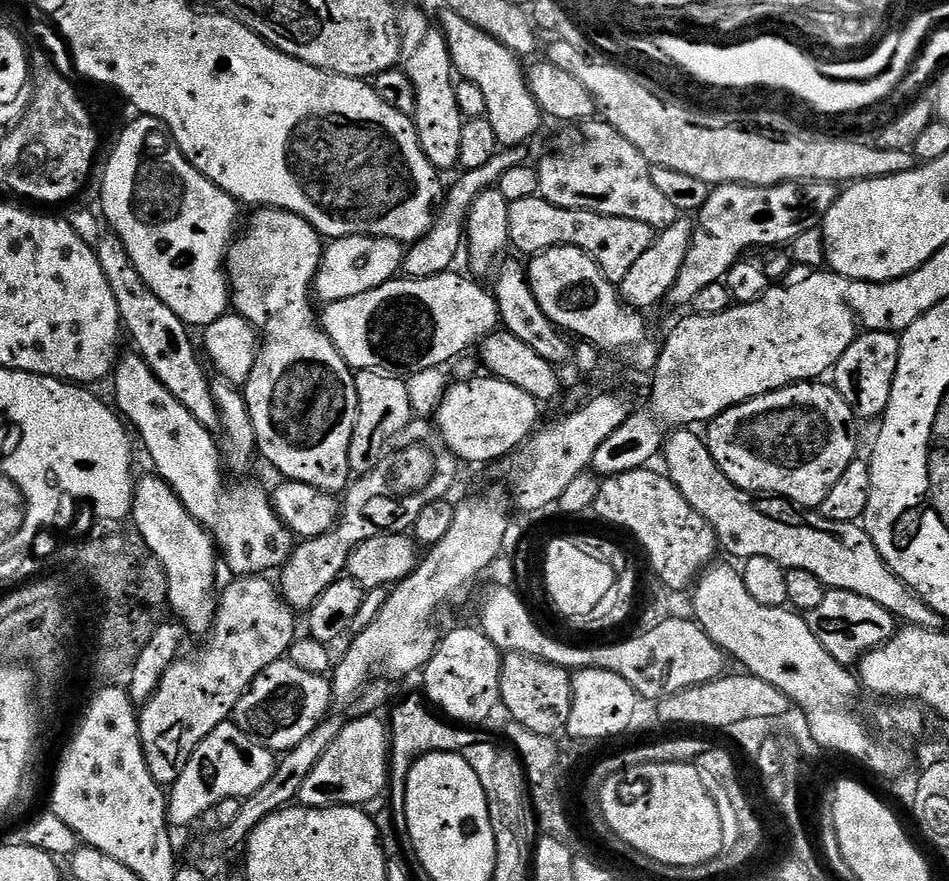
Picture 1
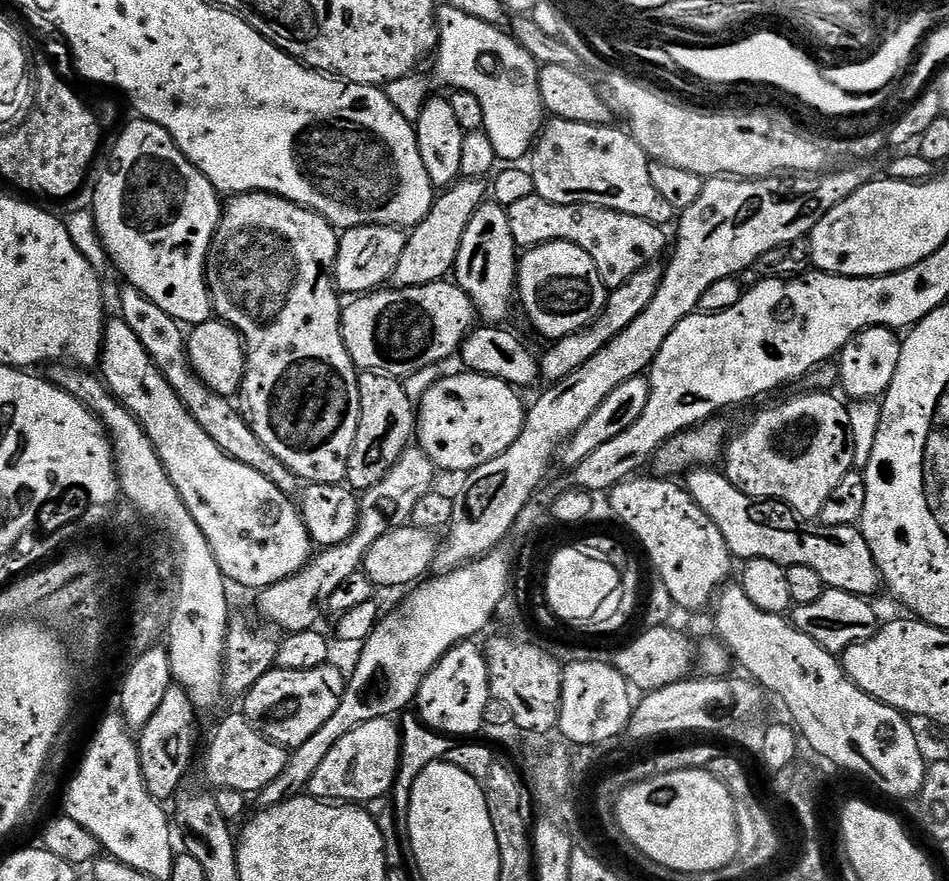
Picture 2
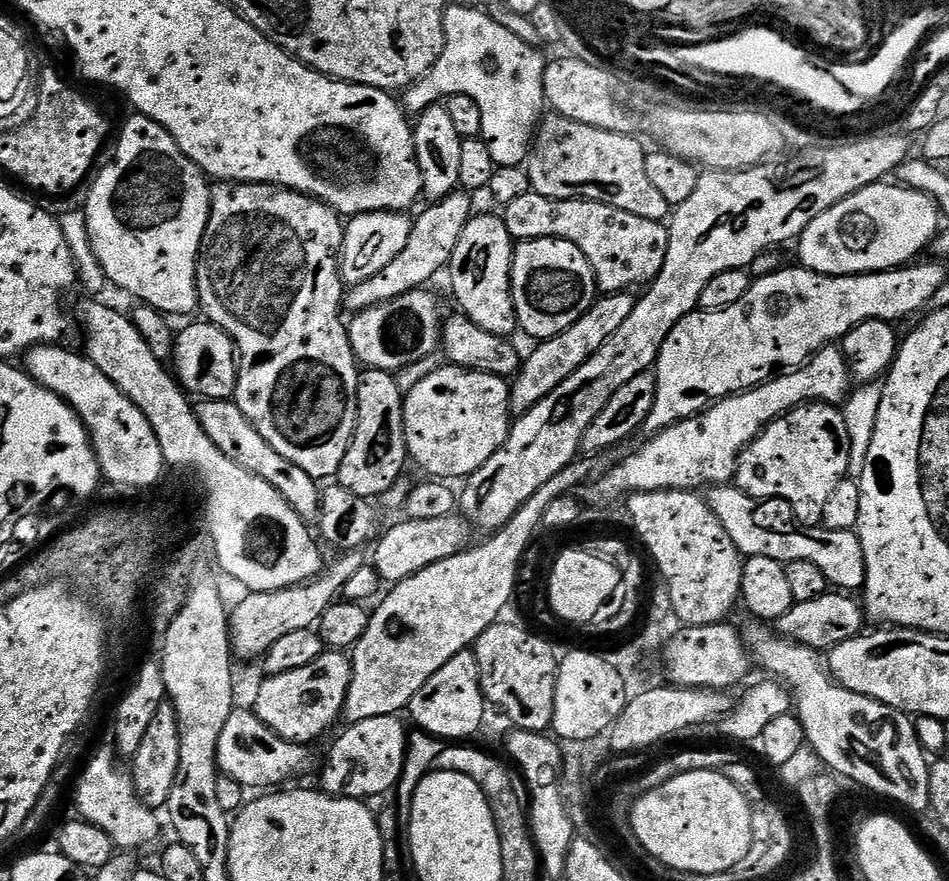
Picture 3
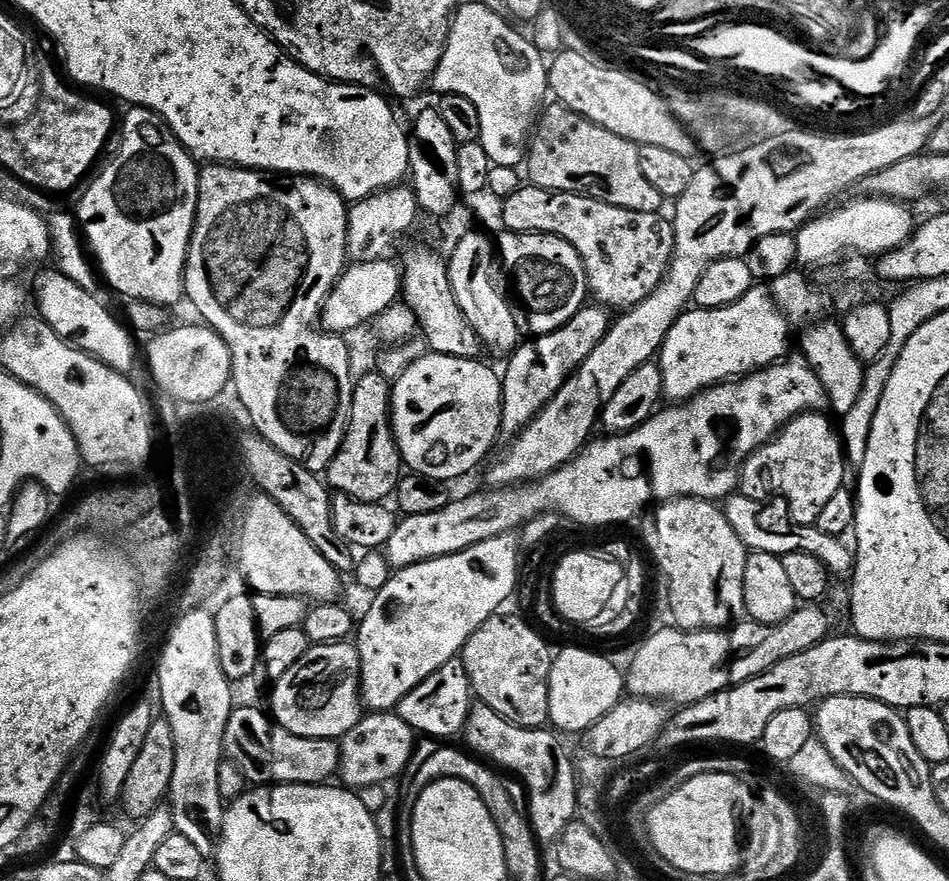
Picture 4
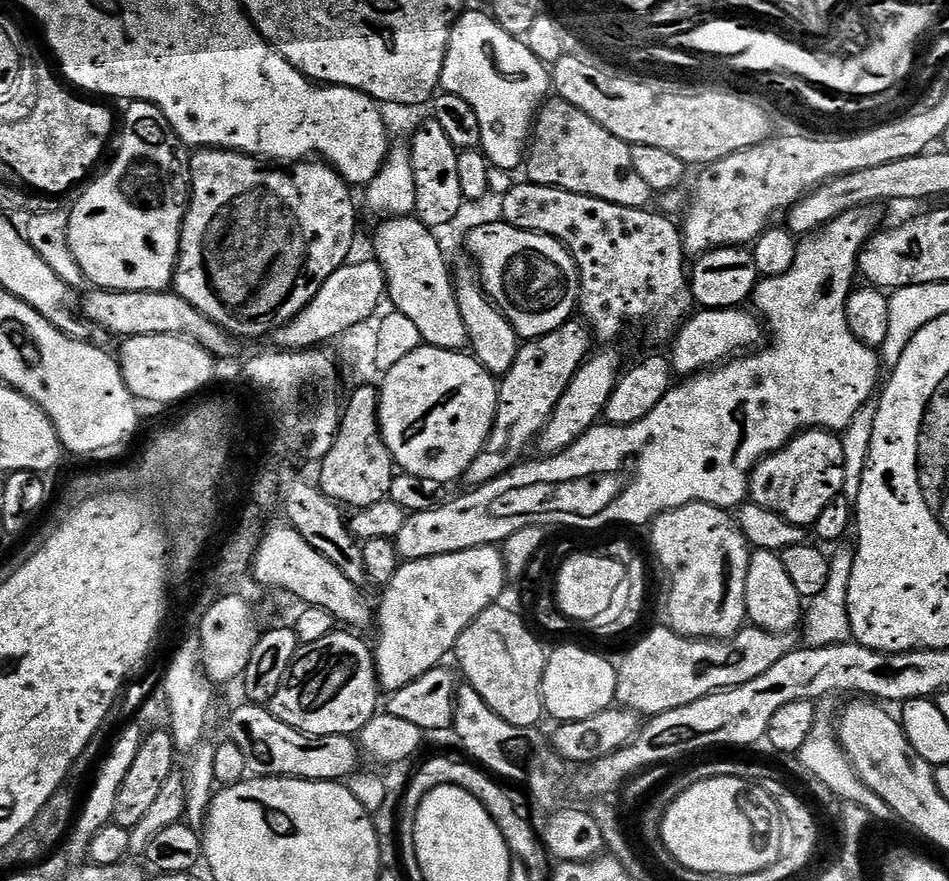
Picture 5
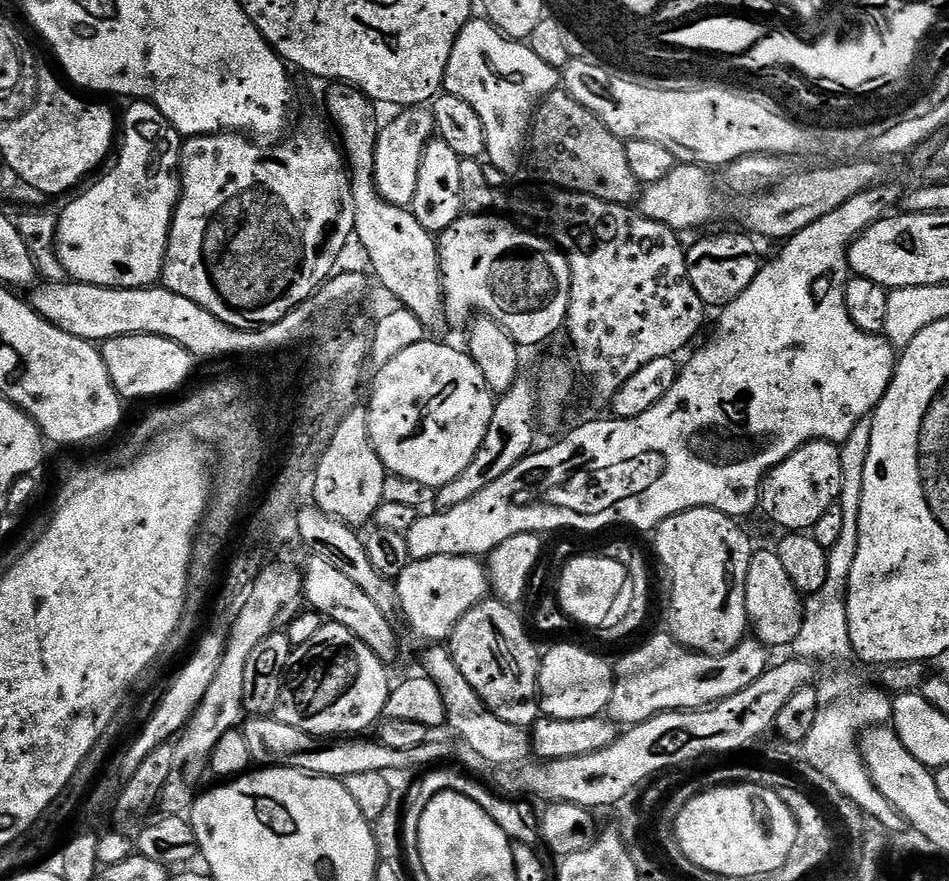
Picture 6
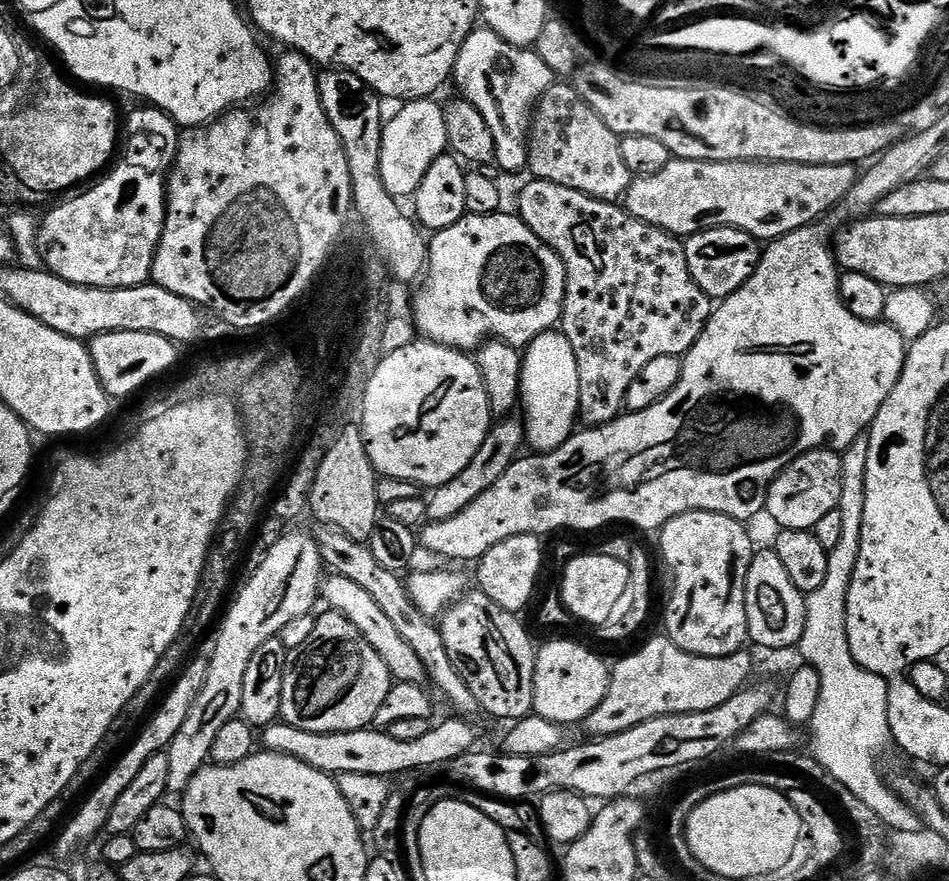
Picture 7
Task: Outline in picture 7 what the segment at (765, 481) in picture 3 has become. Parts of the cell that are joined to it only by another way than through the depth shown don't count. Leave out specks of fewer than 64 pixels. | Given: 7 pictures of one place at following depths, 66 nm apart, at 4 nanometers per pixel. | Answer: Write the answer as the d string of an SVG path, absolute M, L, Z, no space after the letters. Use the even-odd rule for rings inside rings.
M815 448L806 454L802 454L790 466L786 466L772 479L772 485L768 487L768 502L766 516L769 516L777 525L777 529L806 530L811 532L818 526L818 521L831 512L837 511L842 498L842 462L841 453L832 451L831 448Z

